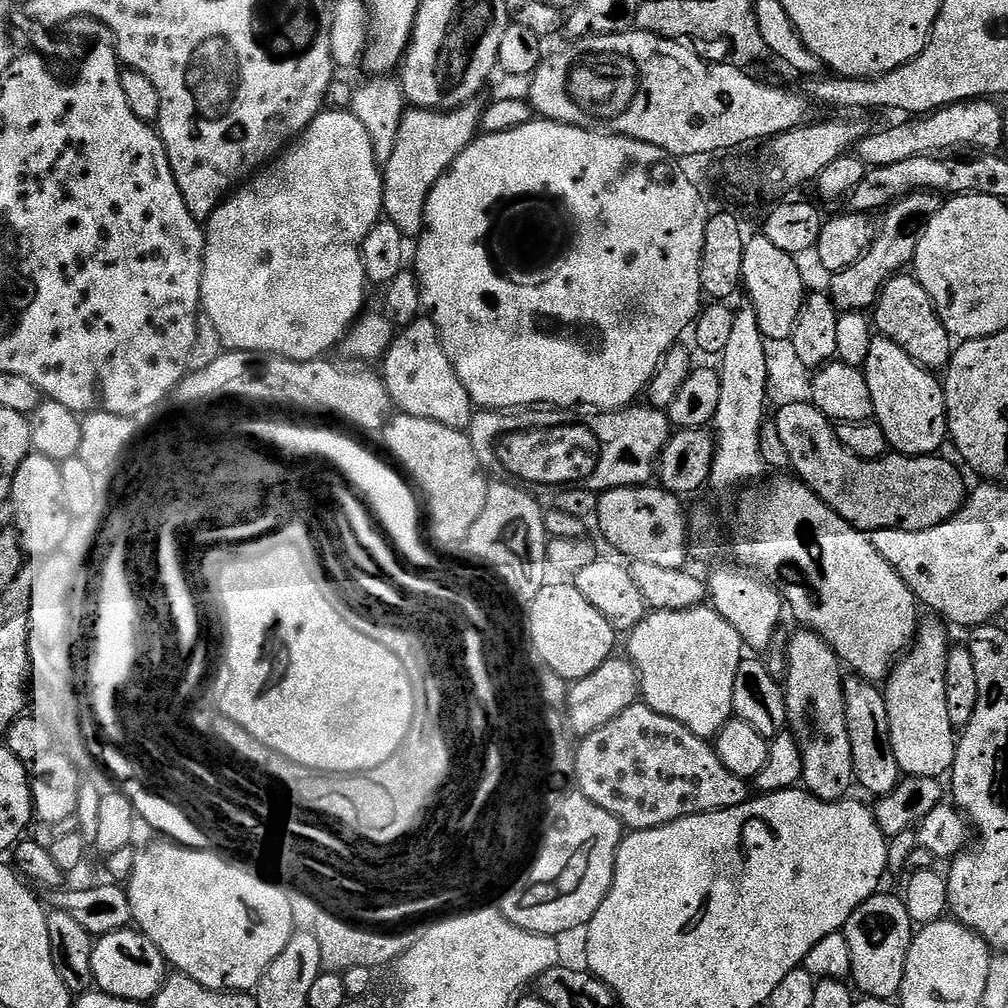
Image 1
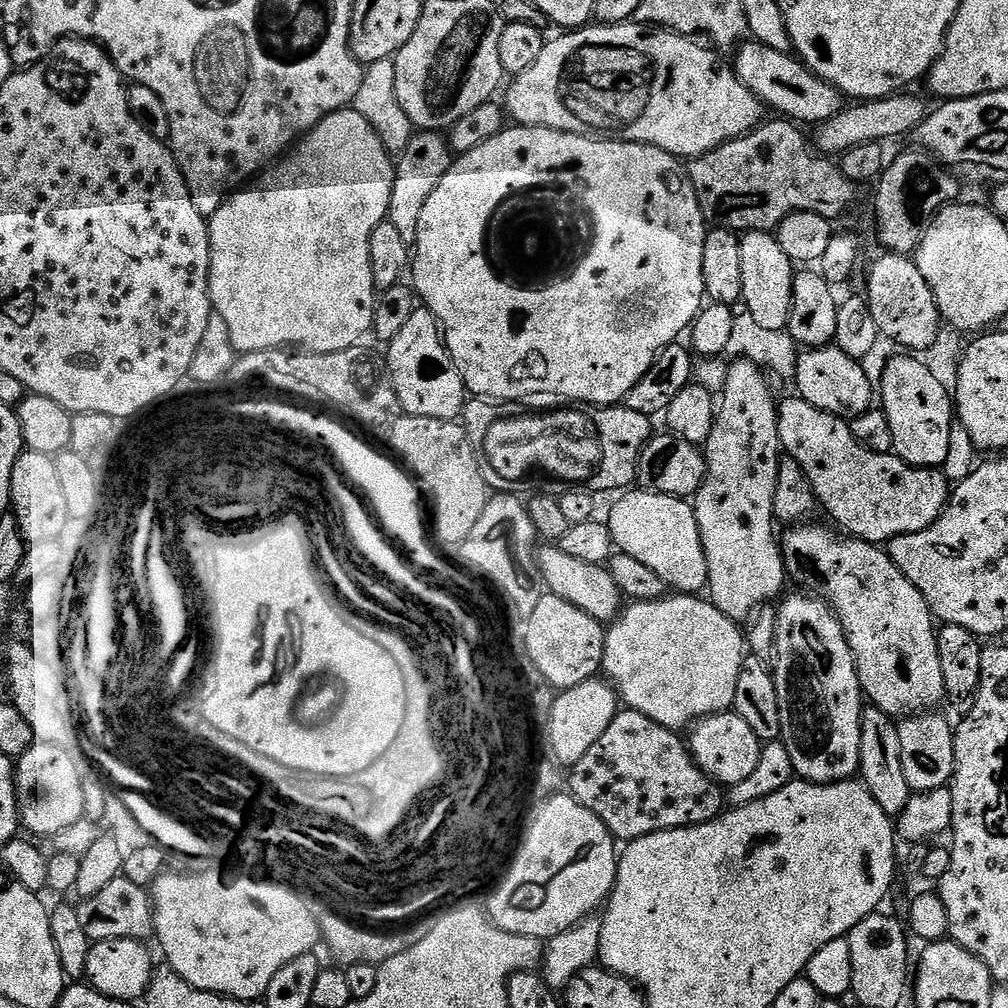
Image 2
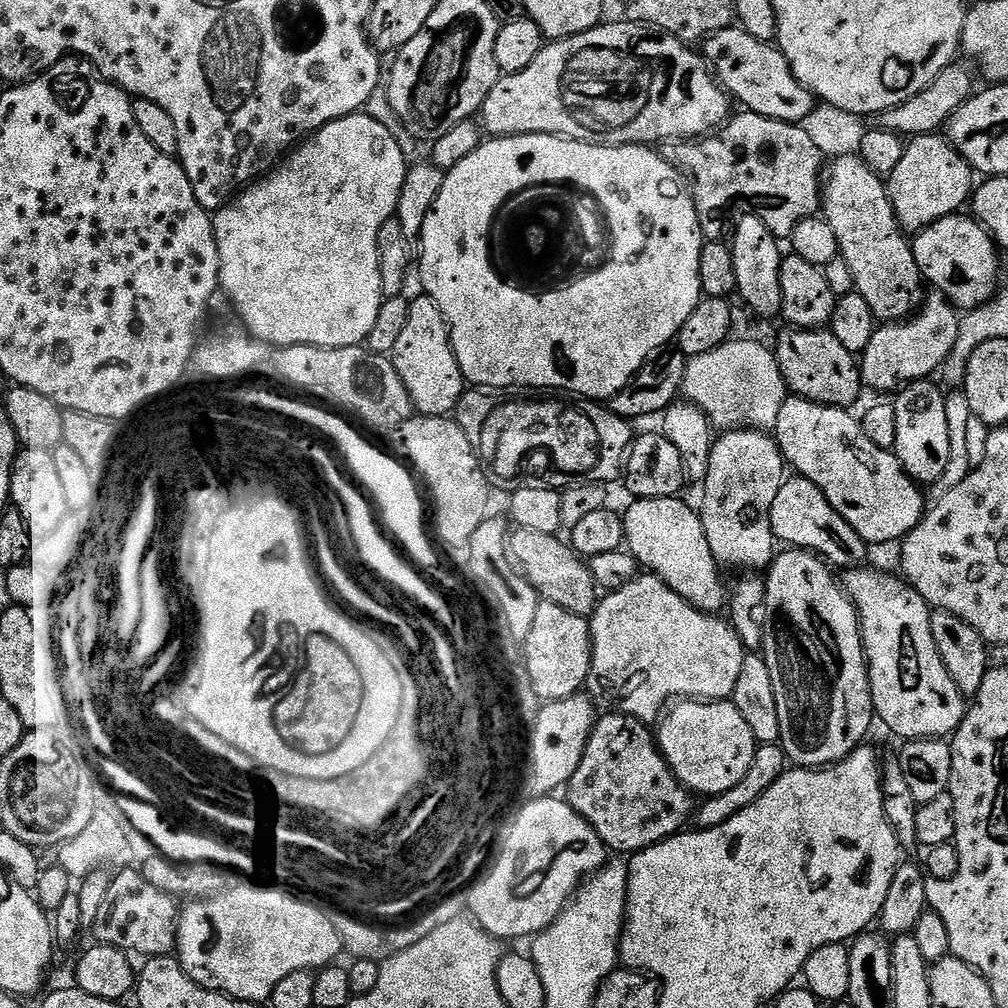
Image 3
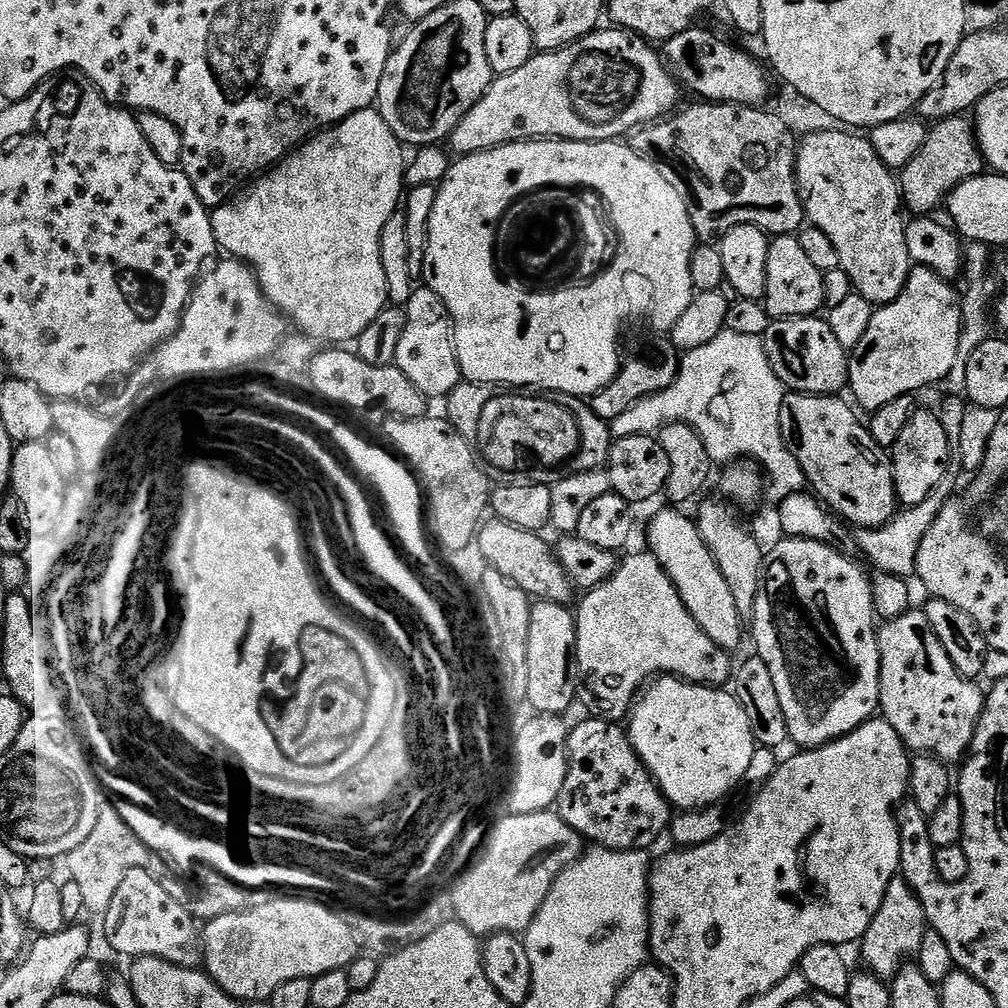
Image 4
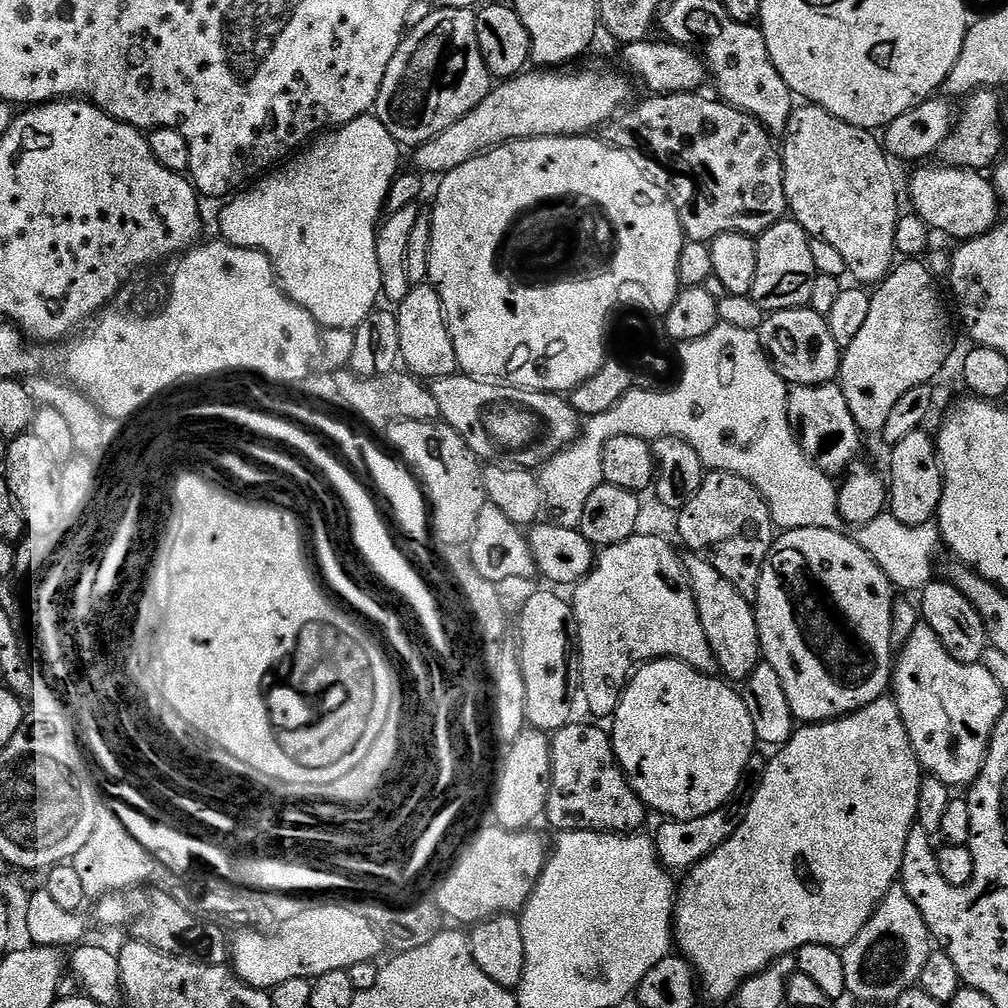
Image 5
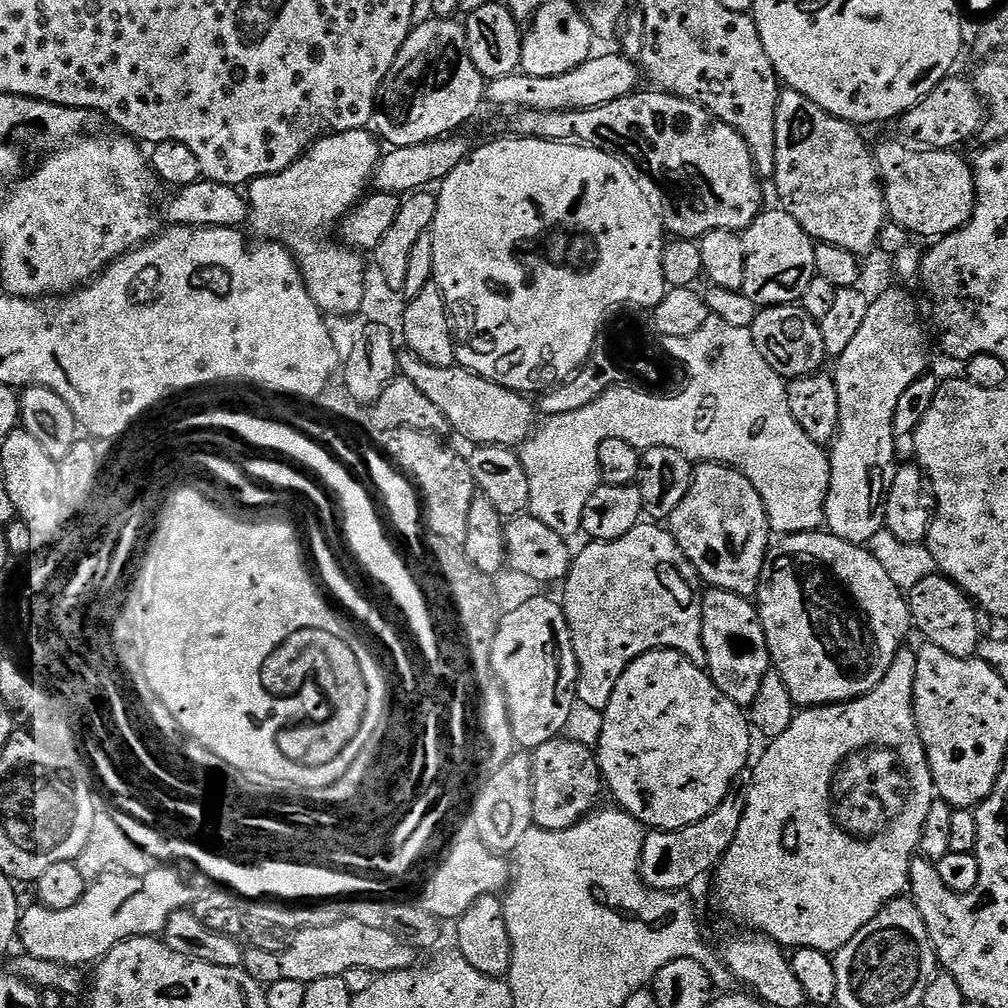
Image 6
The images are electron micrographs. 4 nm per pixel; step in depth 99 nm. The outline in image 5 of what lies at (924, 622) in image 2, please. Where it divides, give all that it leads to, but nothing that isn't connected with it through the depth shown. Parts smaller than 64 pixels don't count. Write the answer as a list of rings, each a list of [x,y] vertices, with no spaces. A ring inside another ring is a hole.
[[[920,622],[895,657],[890,692],[896,701],[898,714],[902,716],[910,746],[921,769],[929,776],[937,776],[952,790],[973,784],[988,756],[988,744],[992,741],[998,718],[1002,718],[1006,711],[1006,694],[1002,686],[994,682],[990,670],[986,670],[983,663],[963,664],[950,658],[942,642],[938,642],[938,634],[934,634],[928,624]]]

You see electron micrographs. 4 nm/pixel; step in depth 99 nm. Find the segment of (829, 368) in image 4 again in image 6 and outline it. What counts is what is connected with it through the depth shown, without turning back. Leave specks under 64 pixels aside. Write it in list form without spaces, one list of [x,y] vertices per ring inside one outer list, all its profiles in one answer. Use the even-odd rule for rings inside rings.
[[[779,304],[776,308],[757,311],[751,329],[754,346],[758,346],[762,358],[770,362],[770,366],[779,376],[813,376],[825,367],[826,346],[822,342],[822,330],[818,321],[810,318],[810,314],[806,314],[804,307],[796,304]]]

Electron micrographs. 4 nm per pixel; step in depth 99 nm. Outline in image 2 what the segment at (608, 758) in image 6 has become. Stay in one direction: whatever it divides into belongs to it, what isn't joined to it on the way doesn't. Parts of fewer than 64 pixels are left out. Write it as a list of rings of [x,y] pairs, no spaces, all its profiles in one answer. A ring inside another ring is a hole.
[[[734,710],[705,716],[703,720],[696,721],[691,732],[692,737],[689,735],[686,743],[696,759],[696,765],[717,784],[731,786],[742,782],[758,767],[762,742]]]

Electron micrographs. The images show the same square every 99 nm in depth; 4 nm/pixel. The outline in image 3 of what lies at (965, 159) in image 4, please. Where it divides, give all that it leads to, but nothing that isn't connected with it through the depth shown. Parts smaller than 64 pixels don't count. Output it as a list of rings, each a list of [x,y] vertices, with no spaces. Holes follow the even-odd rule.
[[[943,135],[913,136],[907,141],[902,162],[886,177],[888,197],[905,233],[923,232],[934,222],[959,213],[969,203],[974,191],[974,169],[954,150]]]

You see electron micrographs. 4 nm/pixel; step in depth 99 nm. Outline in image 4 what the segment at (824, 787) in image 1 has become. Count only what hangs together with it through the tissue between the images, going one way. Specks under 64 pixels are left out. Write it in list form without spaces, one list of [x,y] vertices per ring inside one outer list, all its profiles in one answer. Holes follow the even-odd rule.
[[[802,537],[780,538],[771,549],[767,549],[764,557],[764,569],[760,579],[760,589],[756,599],[756,609],[750,617],[750,640],[756,643],[755,655],[766,662],[770,675],[774,677],[774,687],[778,693],[778,702],[782,706],[782,714],[786,714],[786,730],[788,739],[797,749],[821,748],[823,744],[834,742],[873,719],[880,712],[880,634],[878,617],[875,610],[874,594],[869,573],[863,572],[856,565],[857,561],[850,556],[844,556],[838,550],[832,549],[822,542],[803,540]]]

